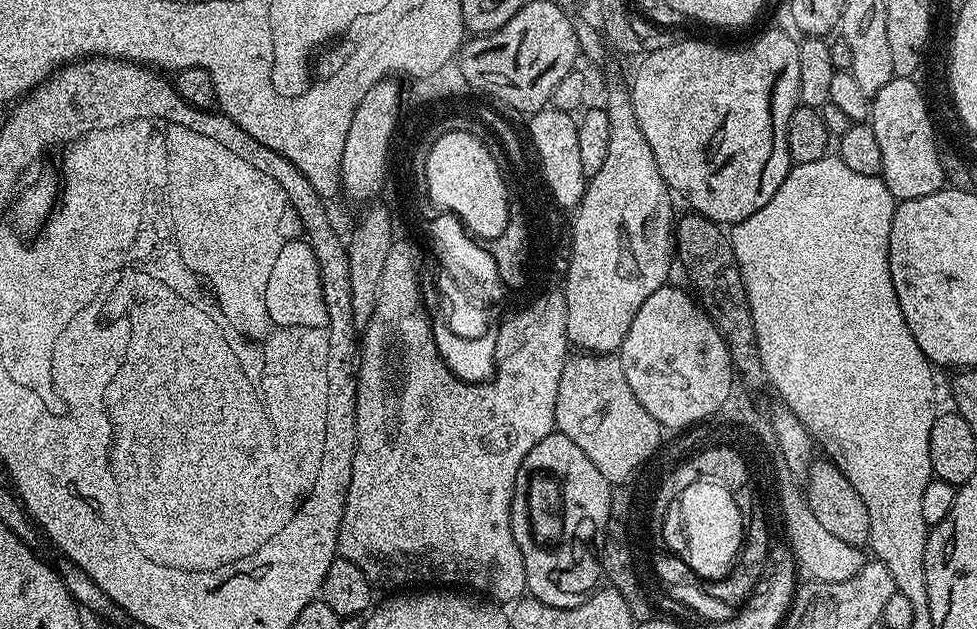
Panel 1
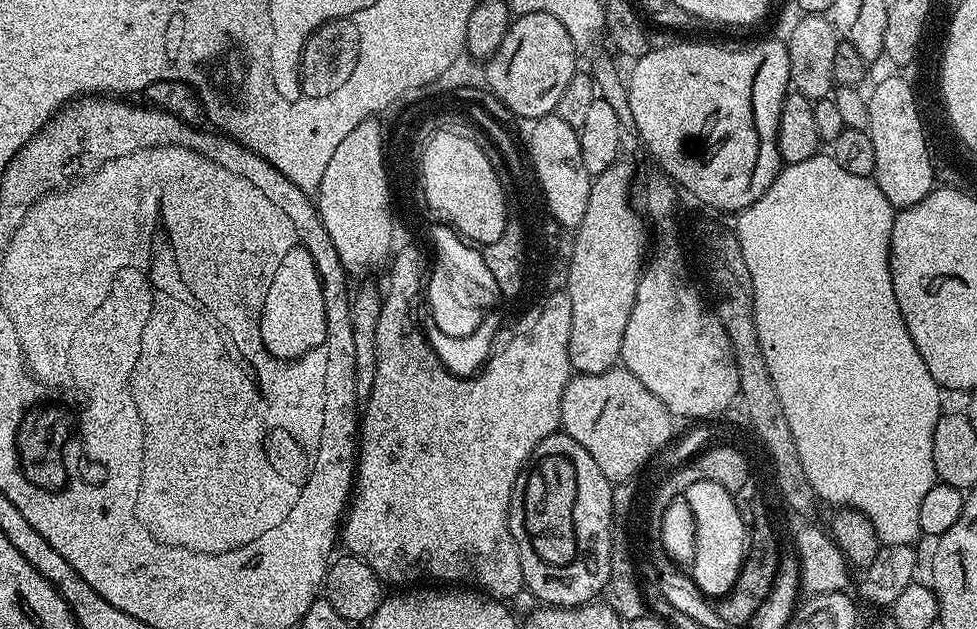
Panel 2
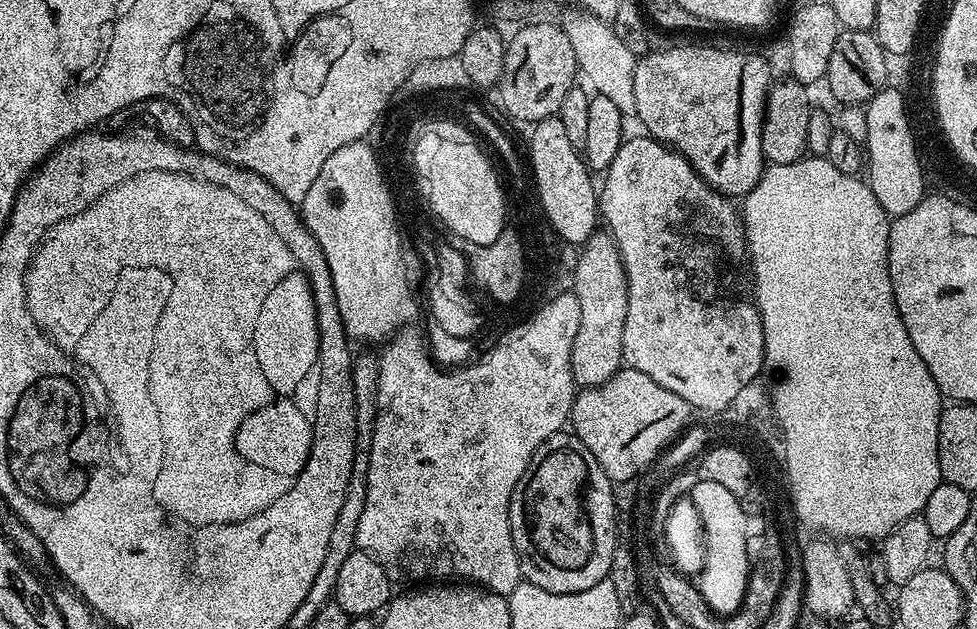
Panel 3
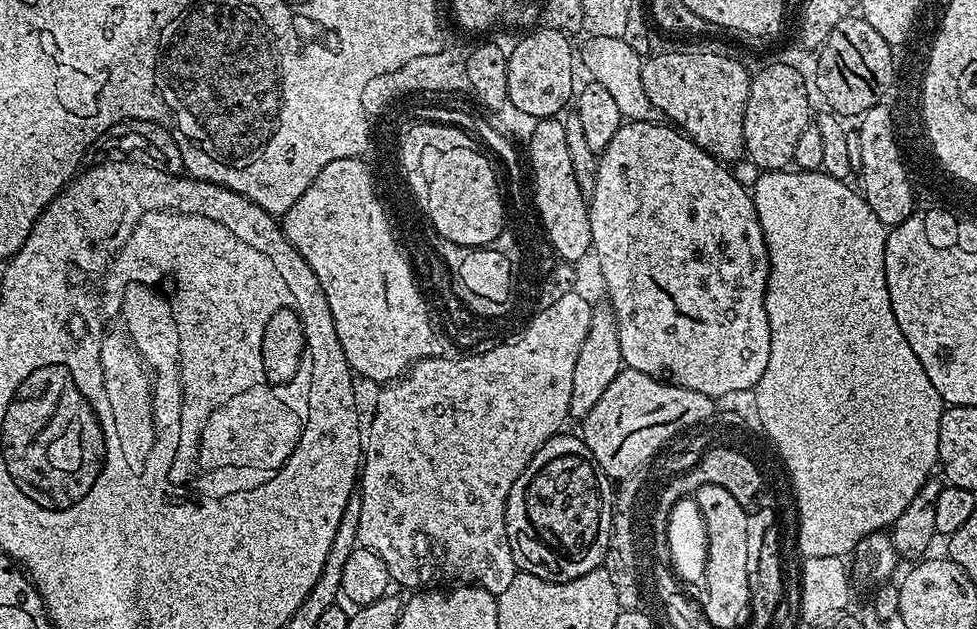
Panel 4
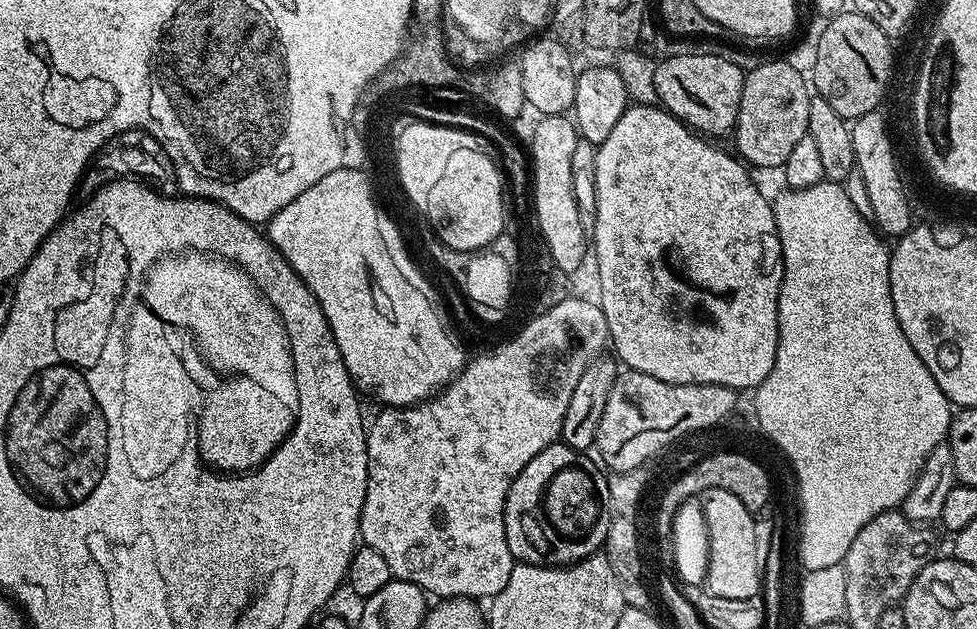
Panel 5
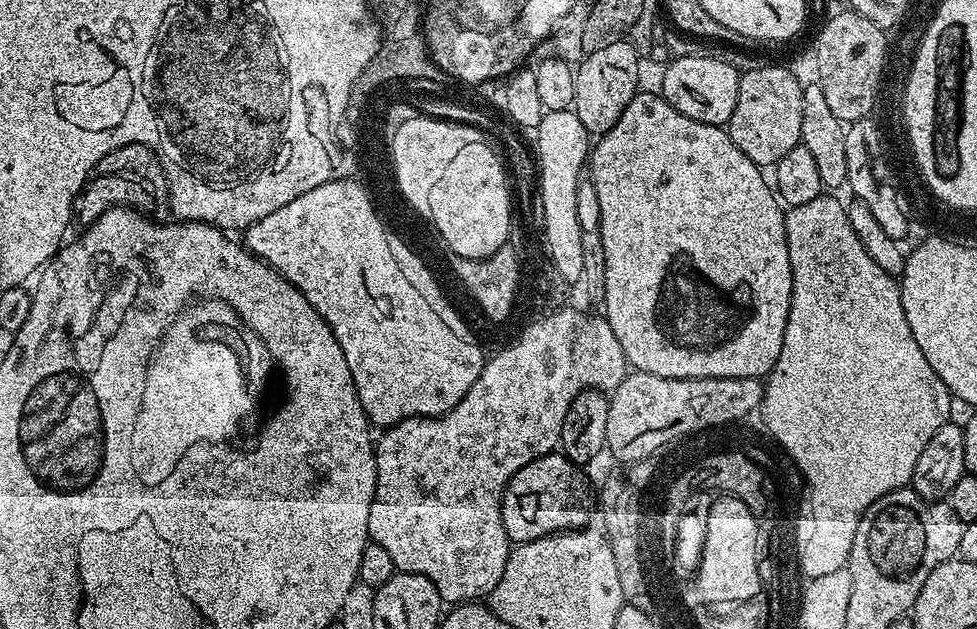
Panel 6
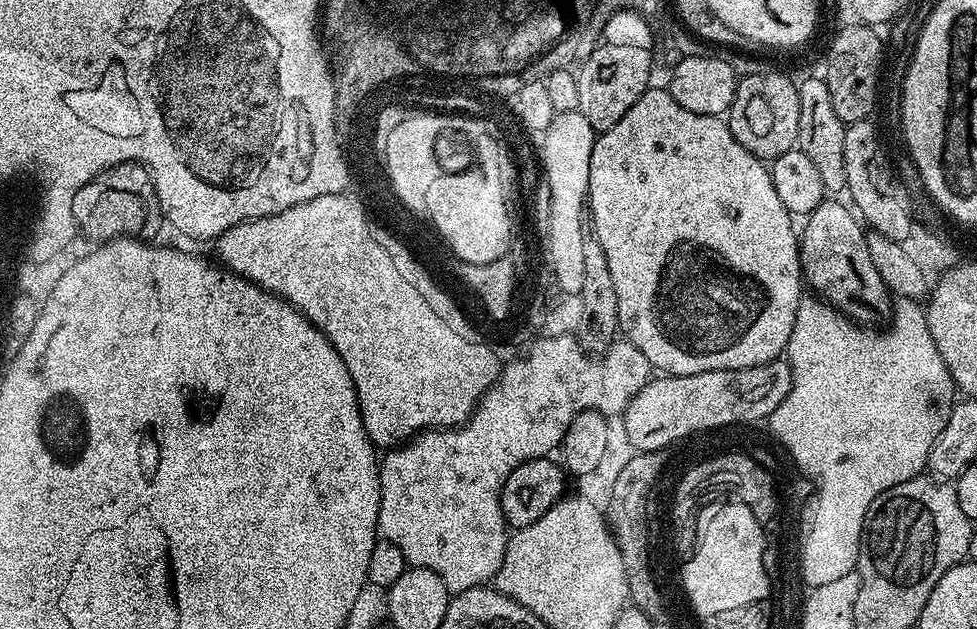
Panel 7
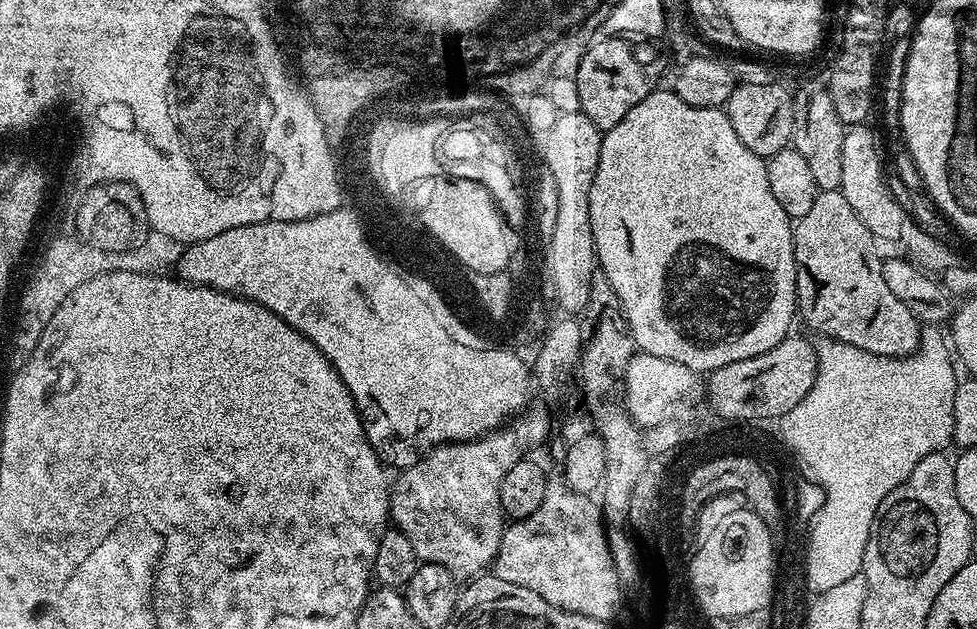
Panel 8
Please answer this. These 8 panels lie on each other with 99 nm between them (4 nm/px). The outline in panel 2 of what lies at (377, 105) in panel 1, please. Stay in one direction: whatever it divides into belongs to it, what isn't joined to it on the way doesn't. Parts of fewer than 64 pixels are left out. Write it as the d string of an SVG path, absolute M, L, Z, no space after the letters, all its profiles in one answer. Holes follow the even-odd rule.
M375 119L364 120L340 144L328 172L324 173L322 186L314 194L322 226L326 226L326 234L330 234L334 250L338 250L342 266L352 278L380 268L384 264L384 254L389 252L388 197L383 168L380 168L380 137L375 122Z

